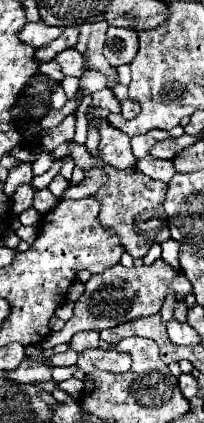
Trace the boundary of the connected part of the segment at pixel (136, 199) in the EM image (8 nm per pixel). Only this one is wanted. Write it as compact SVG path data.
M105 165L109 181L93 195L101 203L99 221L105 227L113 227L113 231L121 237L123 247L133 259L141 259L147 255L151 245L163 243L169 239L167 215L163 213L163 201L167 193L167 185L161 181L153 181L137 169L127 169L127 173L119 173Z

